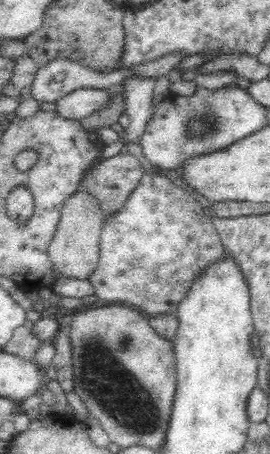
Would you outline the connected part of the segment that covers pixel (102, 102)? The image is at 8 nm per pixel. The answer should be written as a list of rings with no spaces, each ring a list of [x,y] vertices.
[[[92,87],[76,89],[57,99],[56,113],[65,119],[85,119],[95,112],[103,111],[109,105],[110,92]]]

